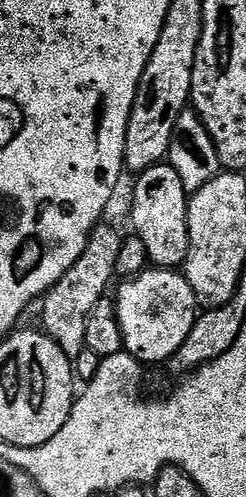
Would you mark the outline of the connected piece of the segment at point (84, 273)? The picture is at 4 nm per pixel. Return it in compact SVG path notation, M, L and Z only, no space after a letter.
M98 225L93 230L87 249L83 249L83 257L79 257L79 261L75 261L75 265L71 265L71 269L63 273L61 280L50 291L45 292L43 302L40 304L42 305L40 326L45 334L50 335L55 341L55 345L59 345L59 349L63 349L63 353L67 353L67 357L72 360L77 359L79 353L86 351L87 321L95 305L99 305L99 301L106 298L108 291L105 290L117 275L123 235L115 228L105 226Z

